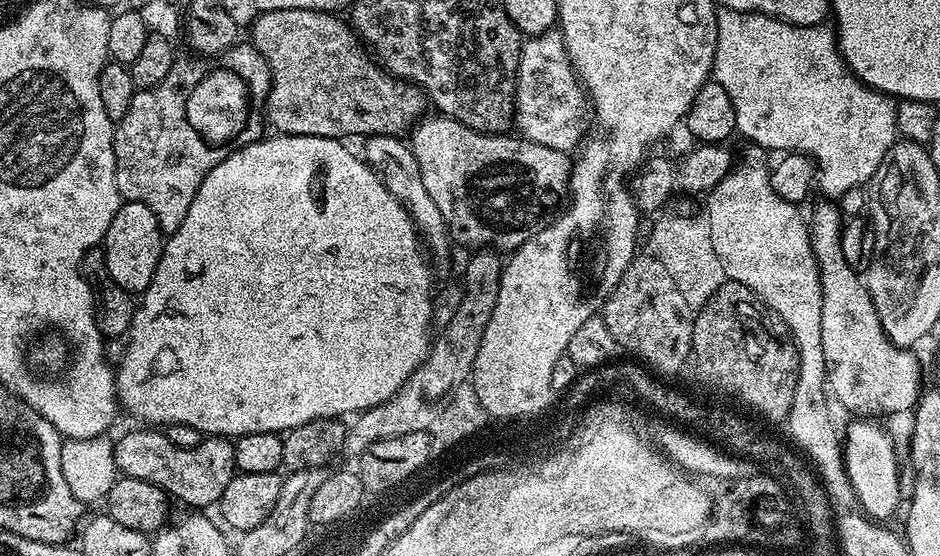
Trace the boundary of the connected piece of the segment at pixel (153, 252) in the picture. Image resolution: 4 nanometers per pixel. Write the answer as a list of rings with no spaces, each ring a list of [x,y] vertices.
[[[133,200],[121,203],[102,241],[106,270],[118,286],[127,292],[142,294],[150,286],[150,278],[154,278],[154,270],[160,261],[162,233],[154,214],[142,202]]]

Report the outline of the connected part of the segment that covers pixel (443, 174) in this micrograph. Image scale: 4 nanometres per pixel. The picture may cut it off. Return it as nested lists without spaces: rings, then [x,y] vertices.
[[[428,114],[416,121],[410,133],[410,147],[414,158],[418,158],[422,183],[442,214],[447,235],[451,239],[453,236],[460,244],[469,244],[472,250],[486,247],[515,250],[522,247],[550,223],[556,196],[561,202],[570,196],[568,177],[572,160],[569,153],[530,142],[516,134],[479,132],[449,116]]]

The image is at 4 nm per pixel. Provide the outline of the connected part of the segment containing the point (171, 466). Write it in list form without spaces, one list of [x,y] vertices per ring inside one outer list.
[[[140,426],[137,432],[128,432],[125,436],[115,437],[112,445],[112,454],[116,463],[116,470],[120,476],[129,476],[138,478],[142,482],[150,482],[154,486],[164,489],[173,501],[181,500],[182,503],[188,504],[192,510],[208,510],[211,506],[219,505],[226,486],[236,477],[236,463],[234,462],[234,450],[232,449],[233,441],[222,436],[209,436],[201,439],[198,446],[190,450],[182,450],[170,442],[170,438],[160,430],[152,426]]]

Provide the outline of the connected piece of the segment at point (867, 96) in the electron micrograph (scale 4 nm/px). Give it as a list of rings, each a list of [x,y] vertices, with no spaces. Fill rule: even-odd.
[[[729,8],[717,11],[716,29],[718,30],[718,42],[716,43],[716,53],[712,63],[712,76],[722,90],[726,90],[726,95],[730,97],[730,102],[734,106],[734,118],[736,119],[736,132],[744,135],[746,139],[752,140],[753,145],[761,149],[773,148],[776,154],[787,154],[789,152],[801,152],[804,156],[811,156],[816,161],[818,169],[818,188],[825,192],[824,196],[836,198],[834,196],[844,196],[847,192],[855,190],[859,184],[864,184],[873,179],[879,173],[882,162],[890,150],[890,146],[896,143],[898,133],[896,130],[896,105],[897,101],[884,92],[874,90],[870,86],[863,84],[853,72],[848,69],[848,63],[840,55],[840,45],[836,39],[836,33],[831,27],[824,24],[814,26],[798,26],[788,24],[784,20],[775,20],[773,16],[762,16],[759,12],[735,12]]]

